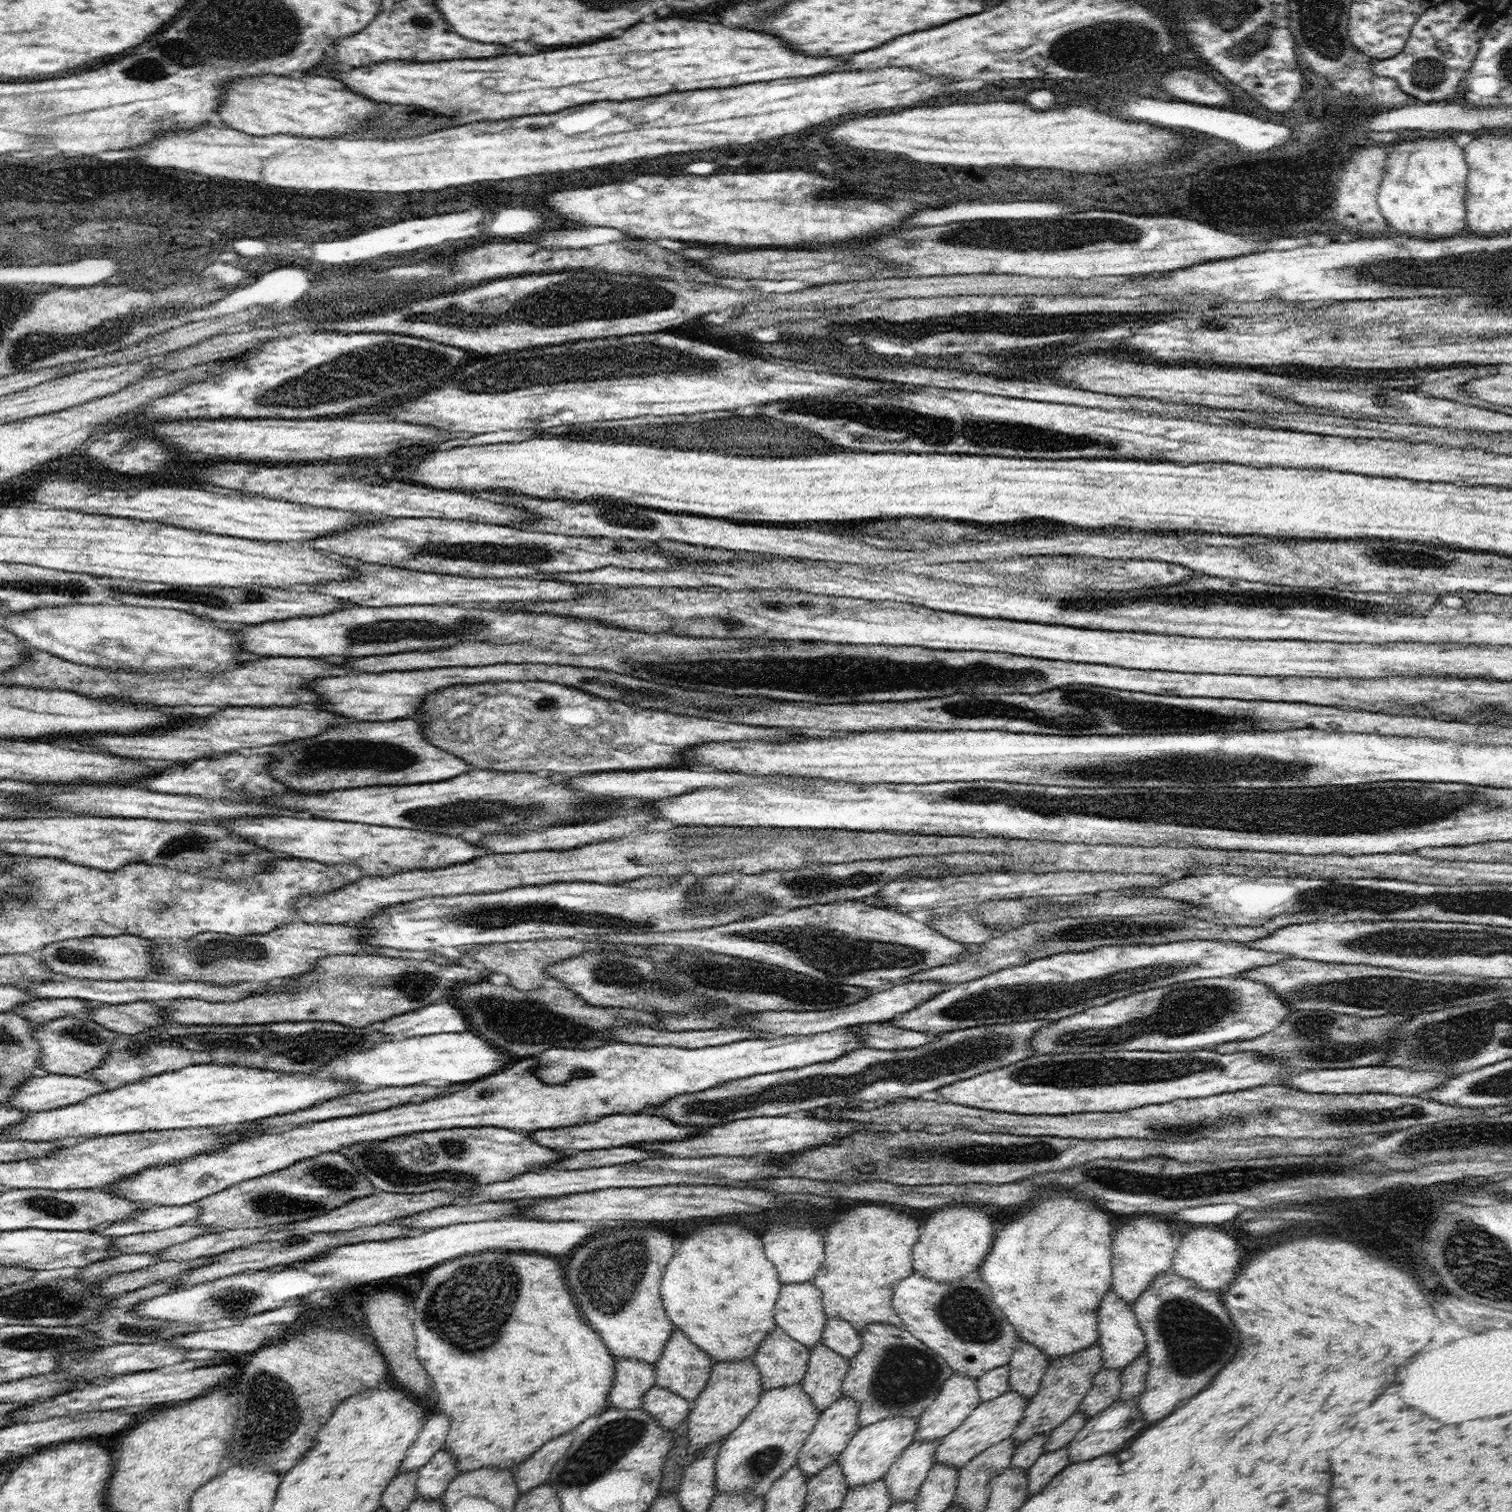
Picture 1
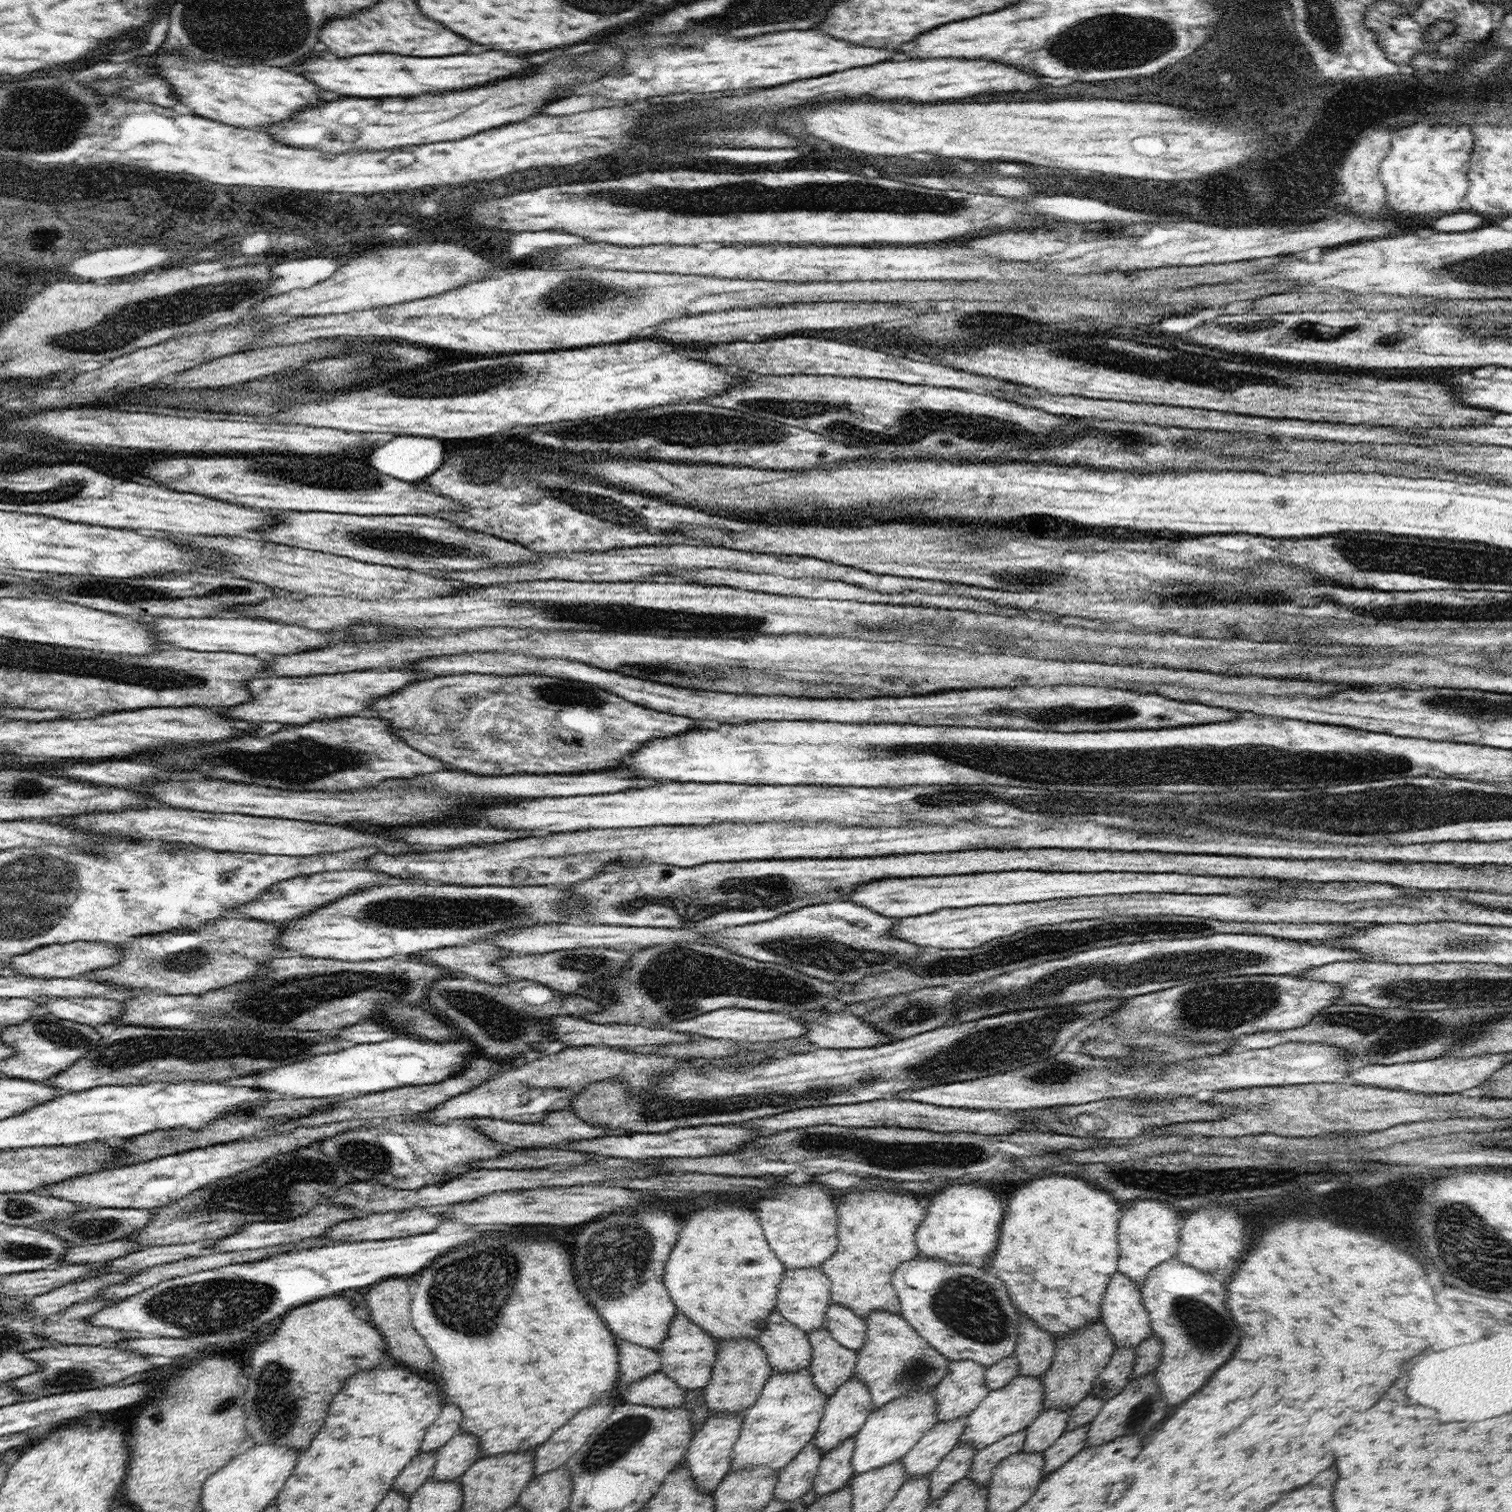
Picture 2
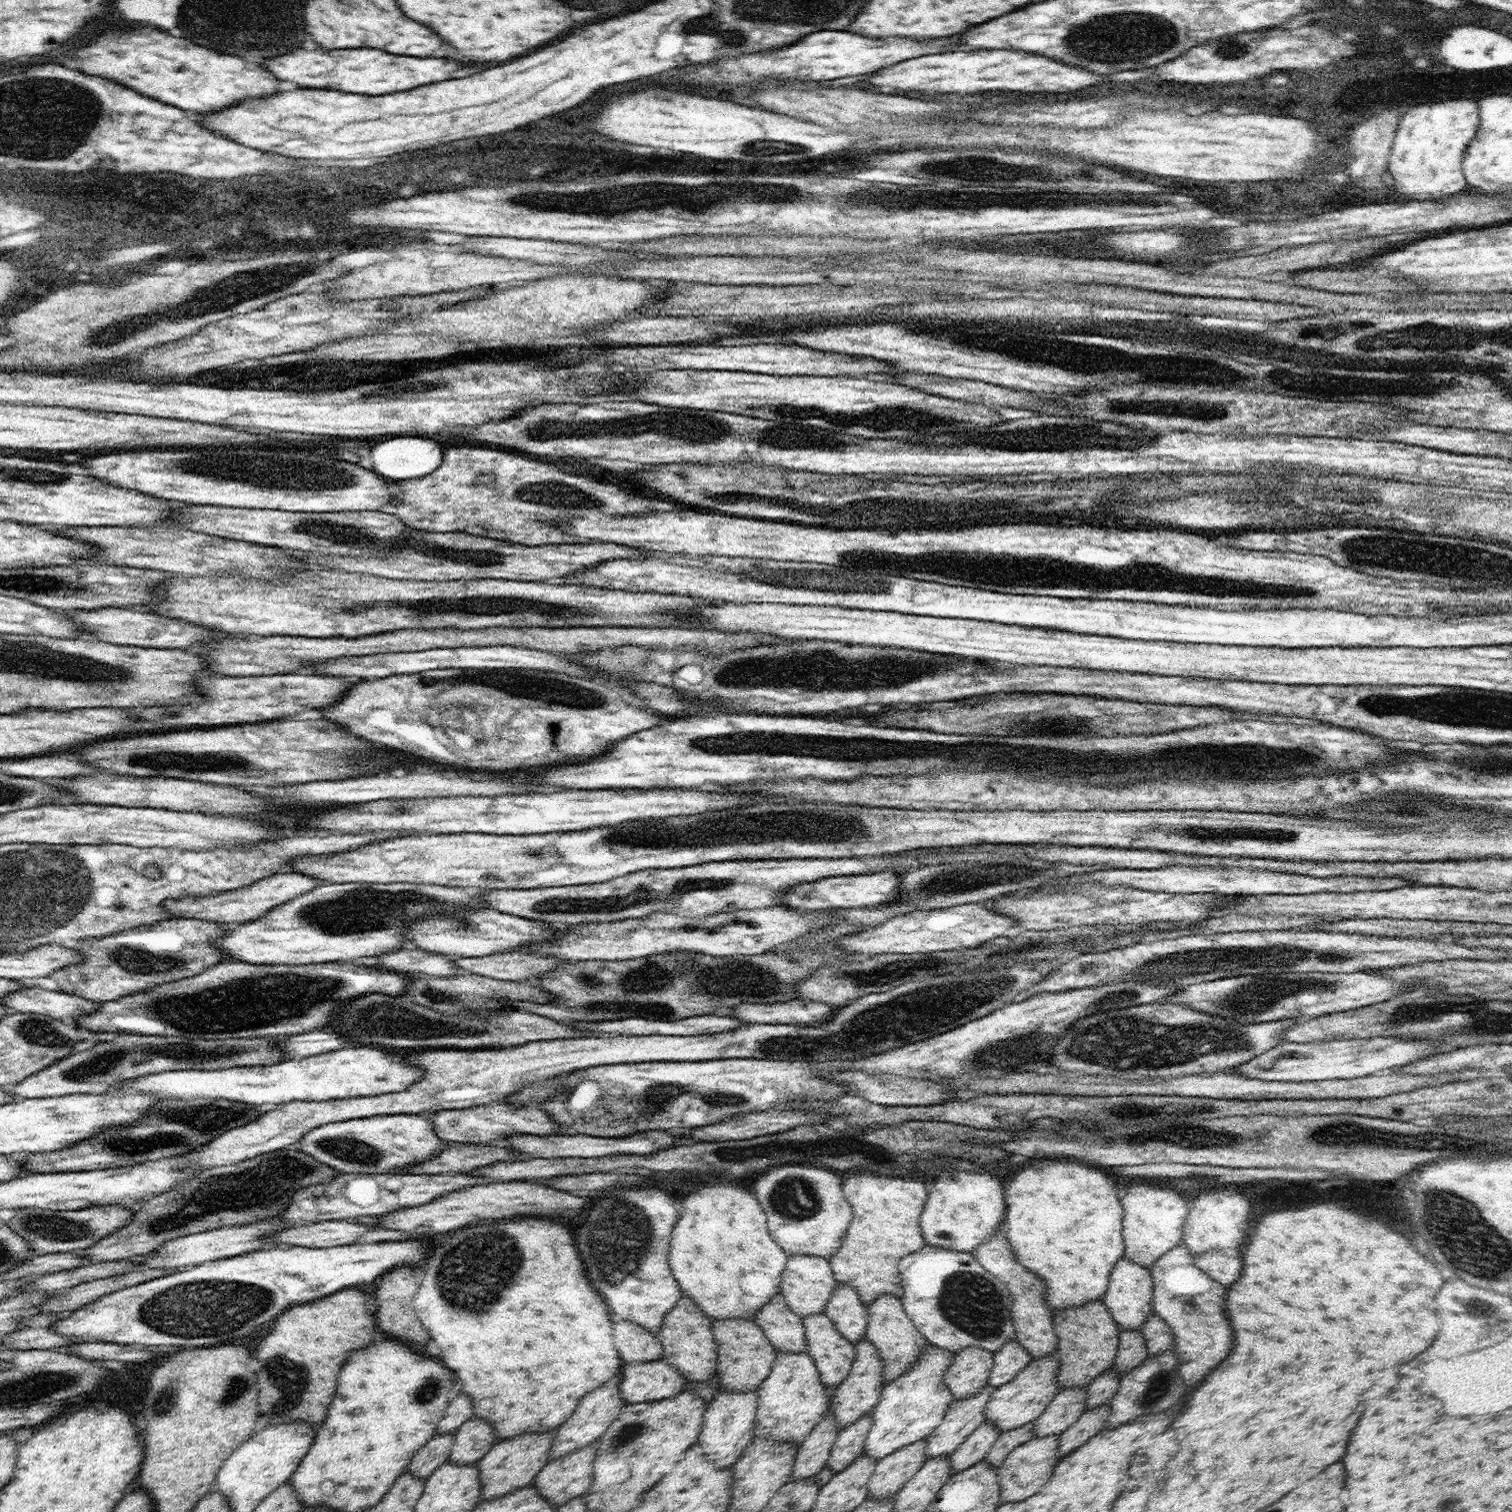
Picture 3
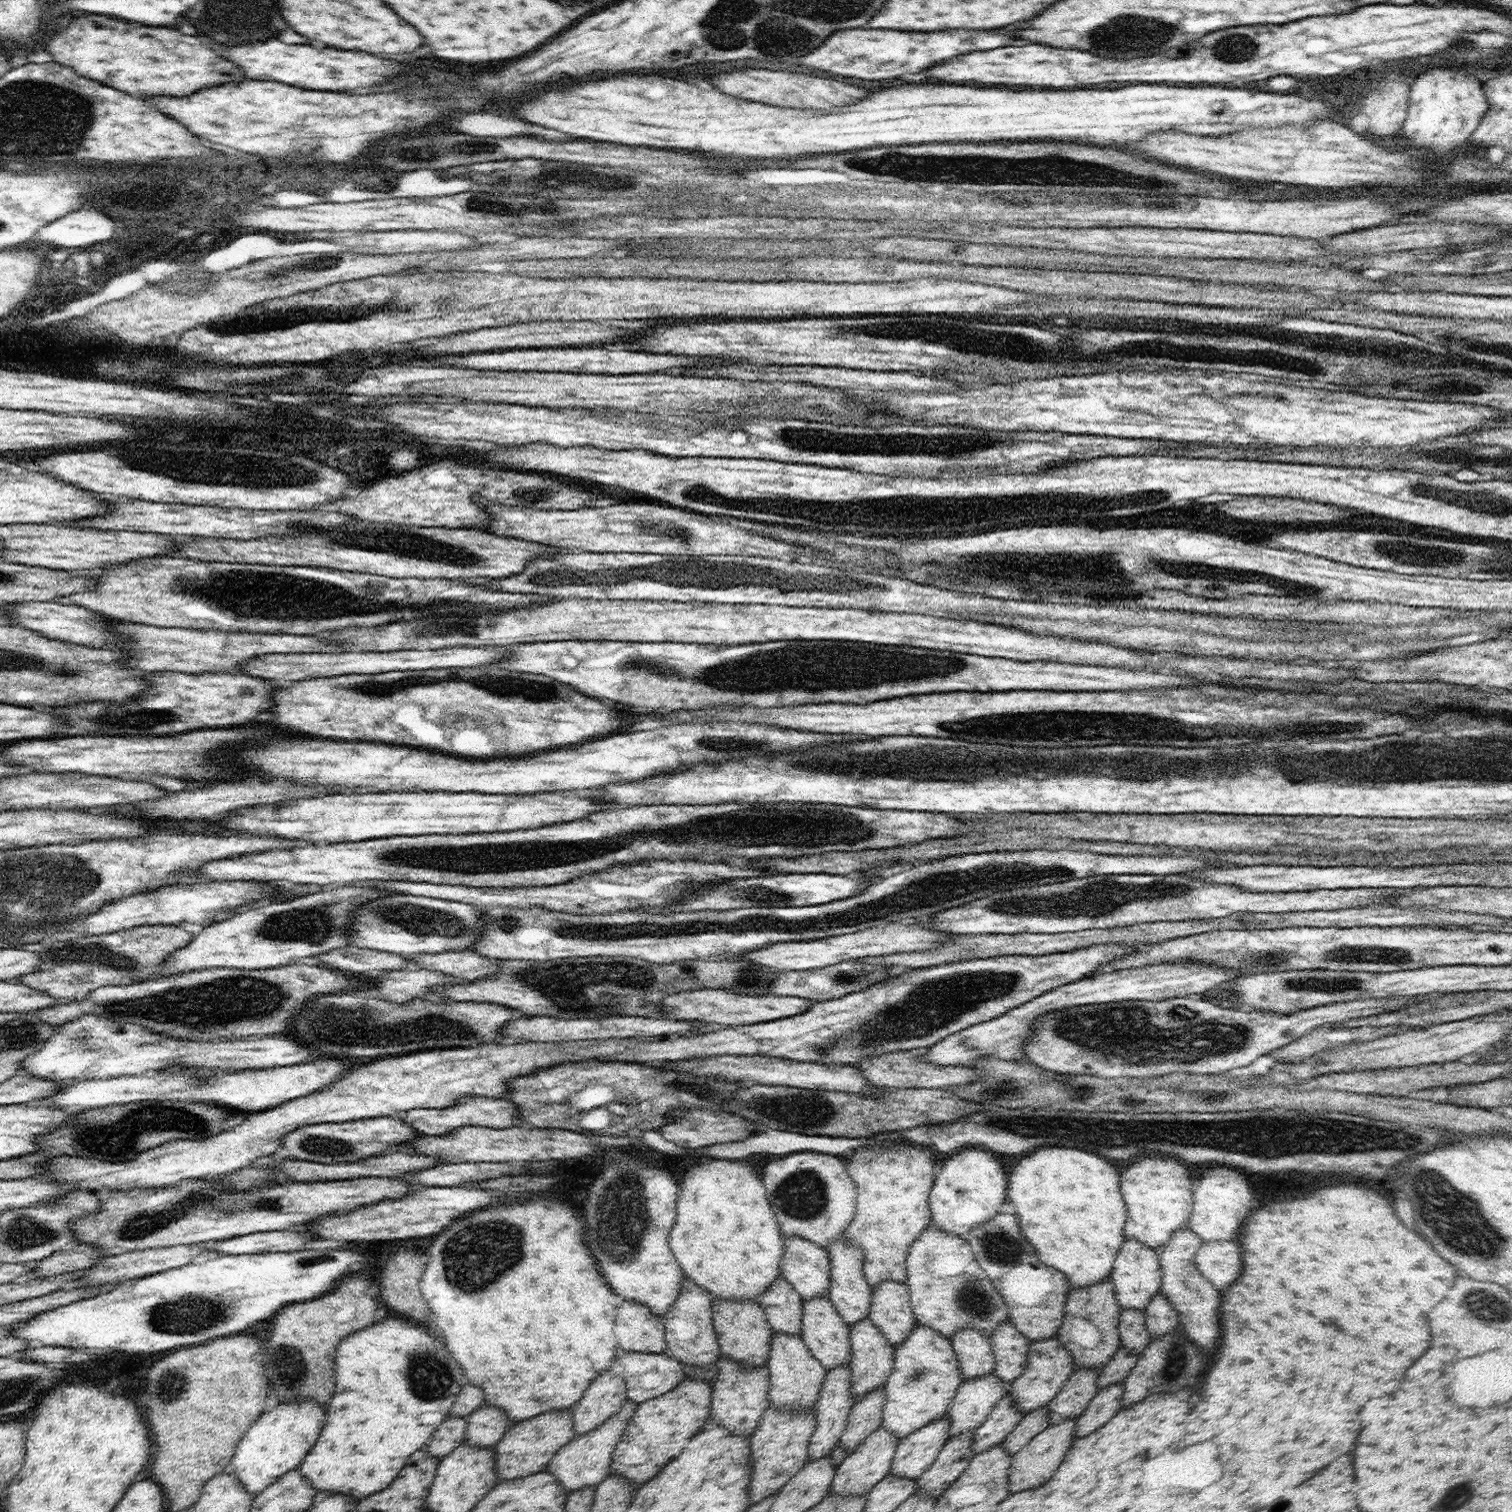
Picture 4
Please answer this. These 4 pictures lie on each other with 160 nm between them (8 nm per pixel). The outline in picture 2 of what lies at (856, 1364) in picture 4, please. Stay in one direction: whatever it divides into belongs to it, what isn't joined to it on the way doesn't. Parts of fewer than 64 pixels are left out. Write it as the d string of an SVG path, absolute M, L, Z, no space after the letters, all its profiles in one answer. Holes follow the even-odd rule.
M853 1374L829 1397L823 1417L819 1422L814 1440L823 1456L833 1448L836 1448L843 1440L854 1437L866 1422L868 1415L872 1412L873 1400L870 1389L863 1380L860 1380Z

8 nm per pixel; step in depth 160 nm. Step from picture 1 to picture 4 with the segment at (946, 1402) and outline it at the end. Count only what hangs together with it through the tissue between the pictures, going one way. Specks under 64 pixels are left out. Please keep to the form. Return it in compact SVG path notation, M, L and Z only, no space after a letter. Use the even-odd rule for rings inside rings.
M972 1328L956 1331L951 1336L963 1380L970 1380L994 1372L995 1354L991 1347L991 1337L985 1337Z

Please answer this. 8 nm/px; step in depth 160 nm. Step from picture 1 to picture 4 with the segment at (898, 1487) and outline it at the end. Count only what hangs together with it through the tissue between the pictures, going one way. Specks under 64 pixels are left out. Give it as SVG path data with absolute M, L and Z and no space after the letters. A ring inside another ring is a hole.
M994 1372L960 1383L946 1414L951 1420L949 1438L976 1430L1008 1394L1008 1384Z

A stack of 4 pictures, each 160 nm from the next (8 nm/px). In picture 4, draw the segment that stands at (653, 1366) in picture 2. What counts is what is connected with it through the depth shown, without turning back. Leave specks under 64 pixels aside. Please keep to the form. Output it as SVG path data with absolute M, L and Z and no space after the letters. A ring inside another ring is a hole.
M624 1300L616 1314L616 1340L619 1351L667 1352L663 1317L633 1300Z

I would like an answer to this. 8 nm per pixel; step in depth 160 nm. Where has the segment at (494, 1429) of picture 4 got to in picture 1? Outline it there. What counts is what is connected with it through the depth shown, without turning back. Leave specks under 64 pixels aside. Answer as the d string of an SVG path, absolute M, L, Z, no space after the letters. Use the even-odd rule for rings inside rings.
M440 1449L419 1468L417 1496L423 1499L440 1499L450 1481L459 1474L456 1457L446 1449Z

